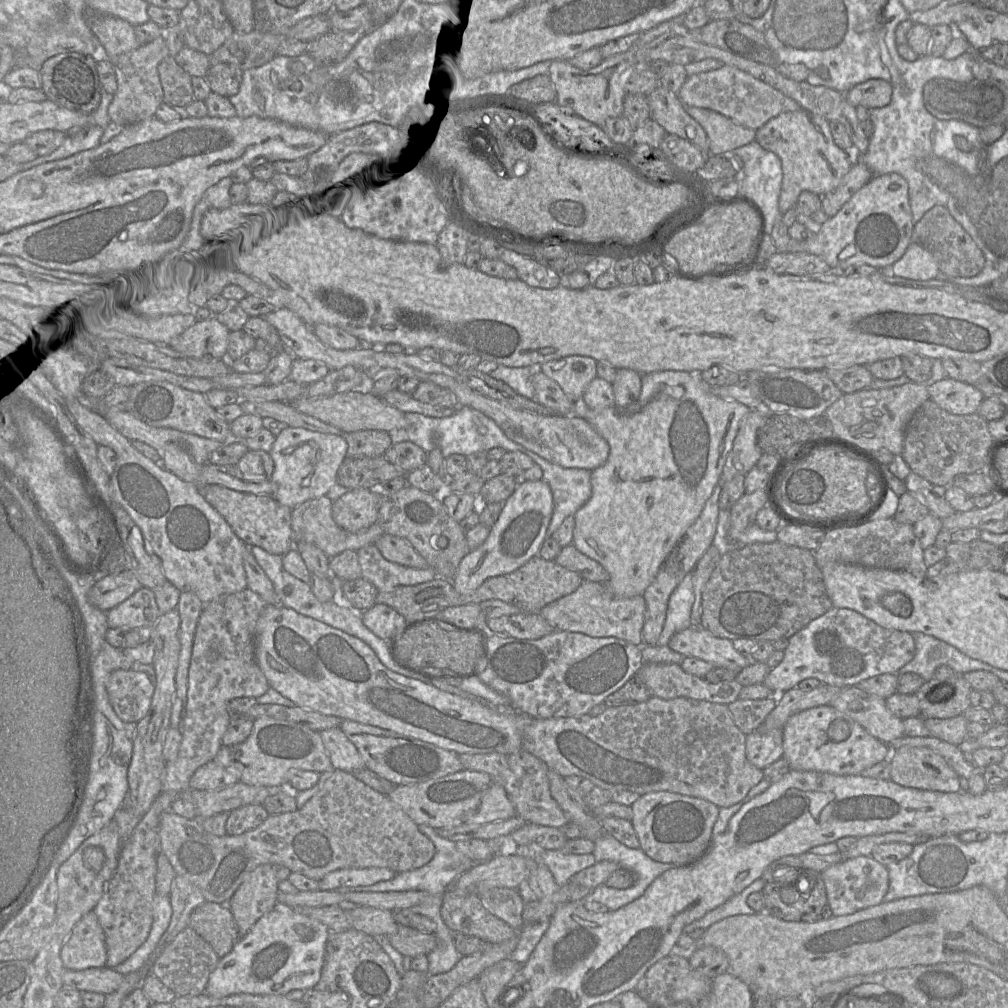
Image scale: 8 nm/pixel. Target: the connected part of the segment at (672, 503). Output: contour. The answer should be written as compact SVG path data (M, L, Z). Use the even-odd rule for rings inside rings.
M536 369L532 382L535 388L534 401L549 407L556 414L577 416L587 420L602 436L610 447L607 461L591 471L592 494L590 499L575 513L575 527L573 531L573 545L584 555L599 562L609 573L609 581L605 584L608 590L616 597L630 598L643 595L646 588L654 581L664 560L673 549L682 541L688 528L700 516L706 501L712 495L715 486L719 483L726 458L733 447L734 439L738 433L740 423L749 414L751 409L735 400L724 399L711 392L698 374L685 371L658 371L642 375L642 389L637 401L627 407L612 406L603 409L587 408L581 402L572 402L561 389L559 384Z

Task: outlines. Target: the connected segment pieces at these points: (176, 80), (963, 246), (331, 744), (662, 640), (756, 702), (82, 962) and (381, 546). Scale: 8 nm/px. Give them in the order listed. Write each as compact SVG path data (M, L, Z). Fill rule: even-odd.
M171 55L158 66L158 75L163 89L163 102L171 107L185 107L194 100L191 76L181 68Z
M945 206L932 207L914 224L911 242L926 248L935 258L940 272L951 277L974 277L985 264L982 251Z
M340 727L319 733L334 769L353 773L365 768L365 763L356 746Z
M693 571L689 572L669 598L666 620L657 641L658 646L668 645L678 632L692 626L691 610L694 603Z
M777 697L764 699L737 699L727 705L736 726L748 735L757 730L777 706Z
M93 910L74 926L62 946L61 960L65 969L75 971L106 966L105 934Z
M383 533L374 544L388 561L416 569L428 567L426 560L403 538Z

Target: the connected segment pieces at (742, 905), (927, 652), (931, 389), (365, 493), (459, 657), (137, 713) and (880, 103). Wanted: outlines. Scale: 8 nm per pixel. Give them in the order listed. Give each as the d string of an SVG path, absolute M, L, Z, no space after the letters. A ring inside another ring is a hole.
M763 878L755 880L742 892L732 896L726 902L705 914L702 918L695 920L687 925L683 929L684 933L687 933L689 935L691 931L698 928L706 930L712 924L730 916L757 914L755 910L749 907L749 905L747 904L747 899L752 893L761 892L765 885L766 881Z
M922 632L910 633L915 641L916 652L913 659L900 668L898 674L916 673L924 682L934 676L934 671L941 665L951 667L955 674L985 670L991 672L993 666L970 658L954 646Z
M945 378L928 386L929 397L939 407L955 415L977 413L985 399L975 386Z
M349 489L333 501L333 520L351 533L370 527L378 520L381 493L380 489Z
M429 620L412 626L393 644L394 659L406 667L438 668L459 677L475 674L484 664L485 641L477 633L459 631Z
M118 669L111 673L107 682L109 701L125 722L139 722L148 712L155 686L146 673L132 669Z
M870 79L851 88L845 96L854 107L880 108L890 103L892 86L883 79Z

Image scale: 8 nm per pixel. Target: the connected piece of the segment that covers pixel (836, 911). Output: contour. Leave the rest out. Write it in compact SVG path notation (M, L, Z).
M871 856L844 859L821 872L833 916L844 916L883 902L888 889L887 867Z

